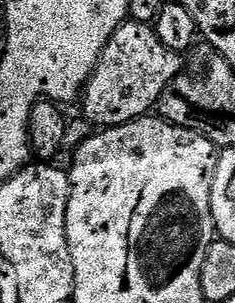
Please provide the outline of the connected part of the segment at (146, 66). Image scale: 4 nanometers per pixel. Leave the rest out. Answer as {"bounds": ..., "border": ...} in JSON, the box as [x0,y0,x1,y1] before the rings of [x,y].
{"bounds":[80,21,183,129],"border":[[[127,21],[116,29],[116,33],[112,33],[108,45],[102,50],[100,61],[80,96],[82,111],[86,114],[87,121],[95,123],[95,128],[98,129],[119,127],[134,119],[149,116],[155,110],[158,99],[165,93],[166,87],[176,76],[183,74],[183,71],[183,56],[163,45],[151,24]]]}

